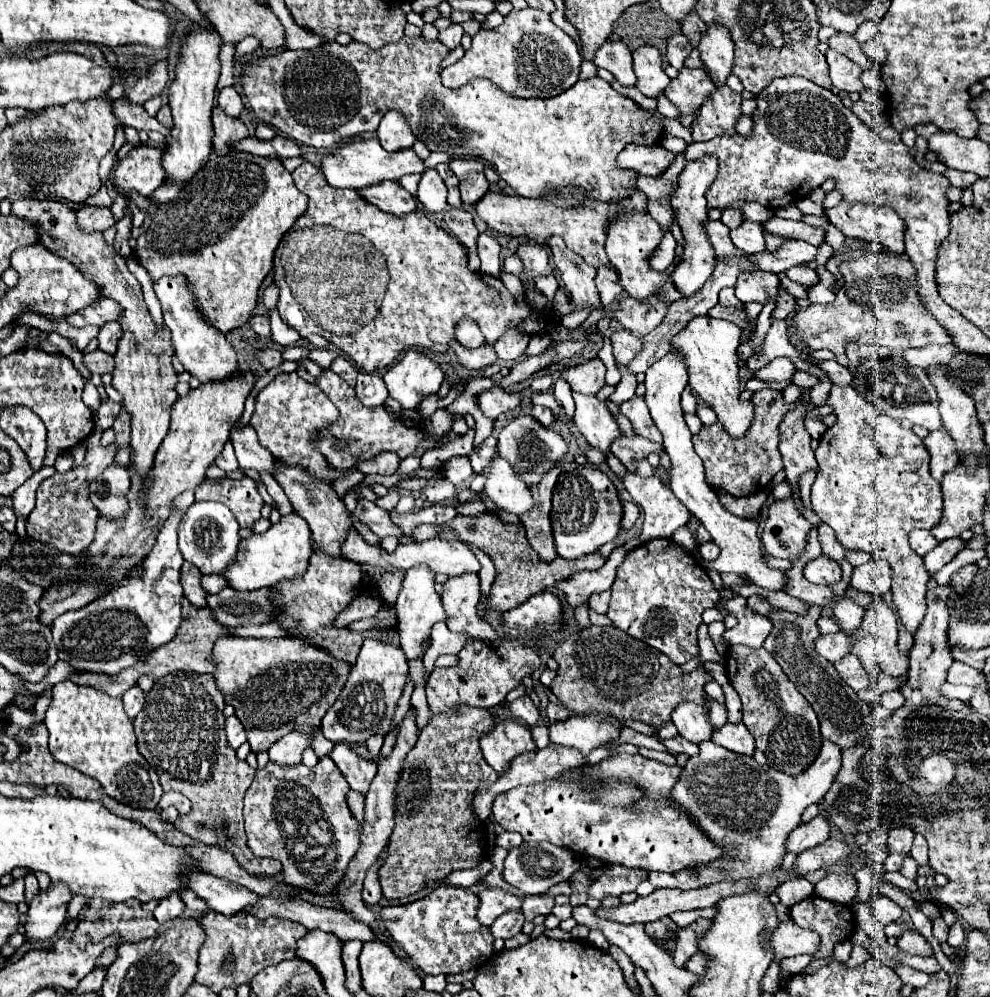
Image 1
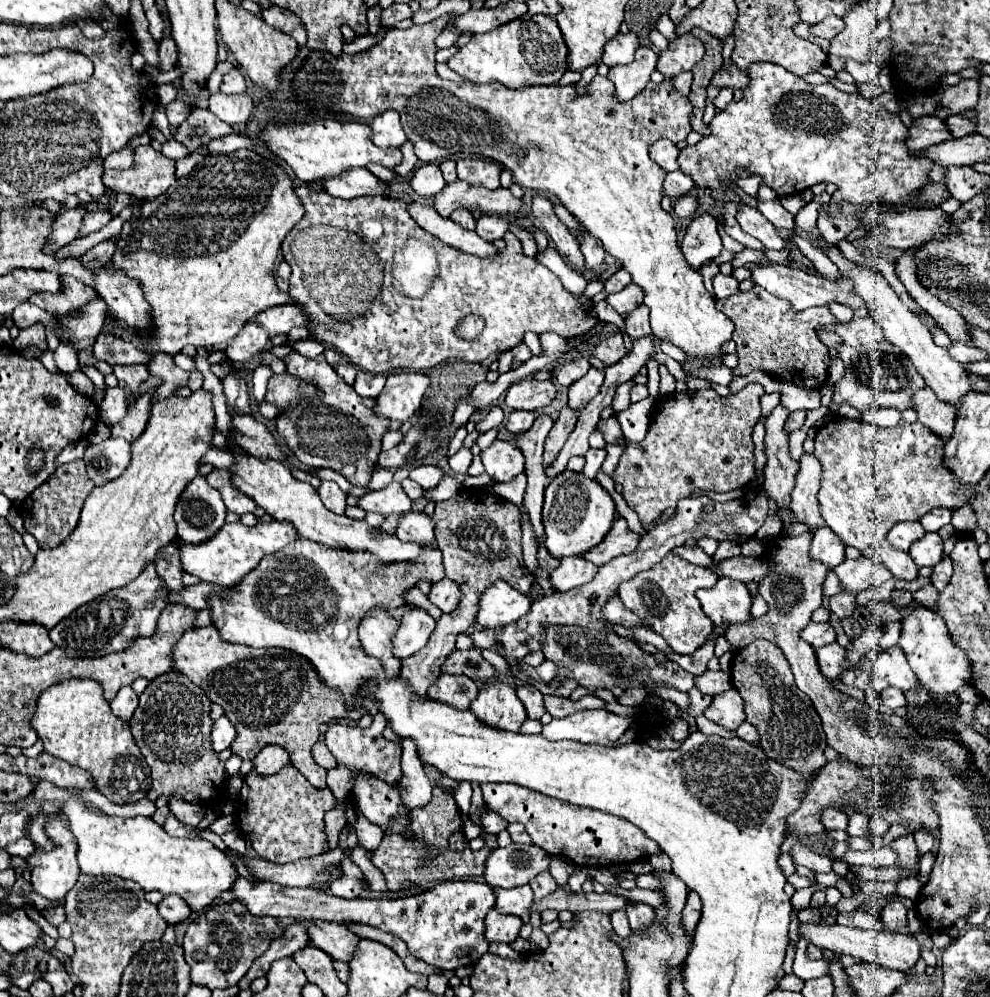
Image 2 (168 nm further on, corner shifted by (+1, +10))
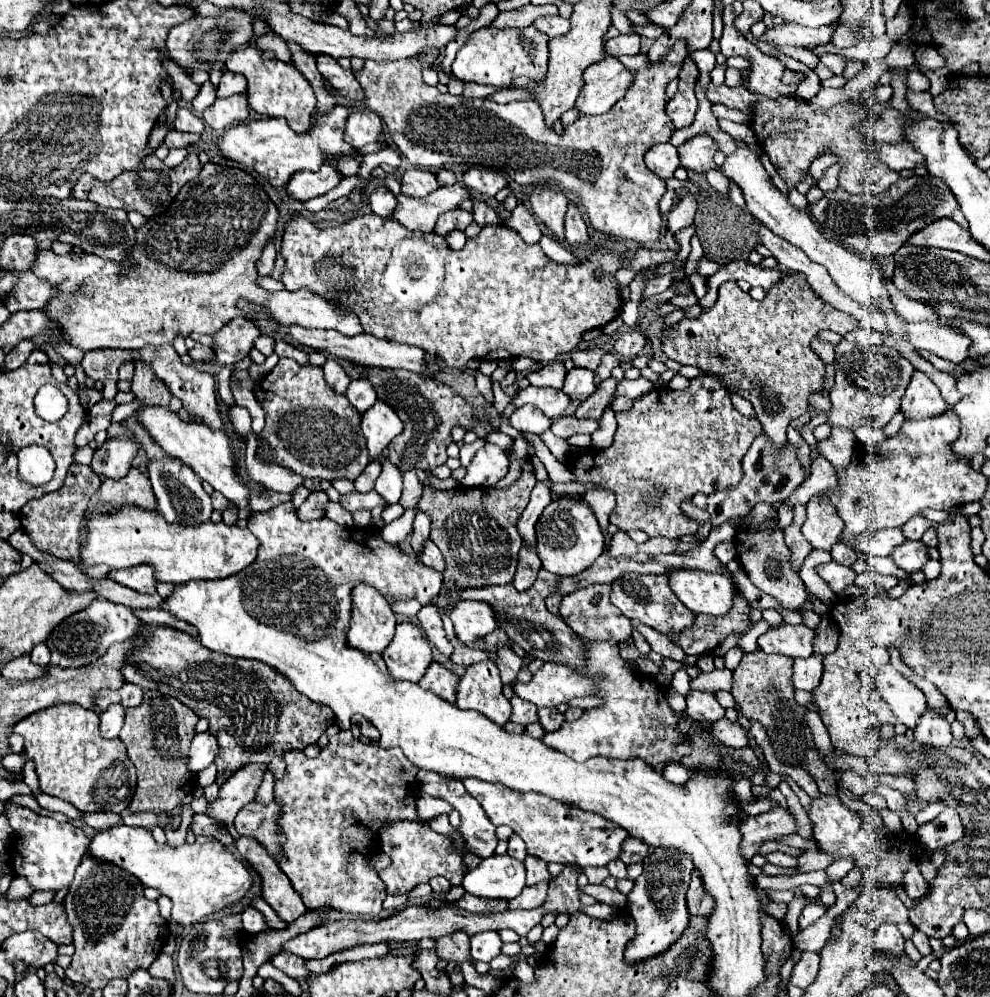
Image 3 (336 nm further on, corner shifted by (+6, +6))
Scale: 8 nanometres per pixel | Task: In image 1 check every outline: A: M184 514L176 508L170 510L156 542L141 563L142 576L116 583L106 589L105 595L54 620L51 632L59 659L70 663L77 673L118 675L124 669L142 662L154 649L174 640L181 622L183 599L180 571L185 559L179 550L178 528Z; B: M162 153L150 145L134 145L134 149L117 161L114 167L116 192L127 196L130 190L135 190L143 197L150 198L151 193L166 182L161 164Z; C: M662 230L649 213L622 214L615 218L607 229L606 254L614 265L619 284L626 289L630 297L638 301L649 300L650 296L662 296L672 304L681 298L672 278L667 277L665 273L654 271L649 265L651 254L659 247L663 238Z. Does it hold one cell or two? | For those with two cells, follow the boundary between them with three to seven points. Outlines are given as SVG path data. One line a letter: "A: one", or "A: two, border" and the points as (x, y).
A: one
B: one
C: one

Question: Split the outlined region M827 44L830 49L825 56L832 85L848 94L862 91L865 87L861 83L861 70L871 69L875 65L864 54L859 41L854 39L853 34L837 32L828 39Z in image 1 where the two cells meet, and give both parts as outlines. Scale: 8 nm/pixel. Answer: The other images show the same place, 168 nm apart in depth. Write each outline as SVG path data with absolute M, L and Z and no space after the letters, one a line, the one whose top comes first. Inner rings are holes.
M837 32L835 36L830 37L827 42L830 49L841 53L845 57L849 57L851 61L856 63L860 70L868 70L875 67L870 61L870 58L862 51L862 46L859 41L854 39L853 34Z
M828 49L825 54L829 76L832 80L832 85L840 91L847 91L847 93L860 92L864 89L861 83L861 70L856 63L845 57L841 53Z

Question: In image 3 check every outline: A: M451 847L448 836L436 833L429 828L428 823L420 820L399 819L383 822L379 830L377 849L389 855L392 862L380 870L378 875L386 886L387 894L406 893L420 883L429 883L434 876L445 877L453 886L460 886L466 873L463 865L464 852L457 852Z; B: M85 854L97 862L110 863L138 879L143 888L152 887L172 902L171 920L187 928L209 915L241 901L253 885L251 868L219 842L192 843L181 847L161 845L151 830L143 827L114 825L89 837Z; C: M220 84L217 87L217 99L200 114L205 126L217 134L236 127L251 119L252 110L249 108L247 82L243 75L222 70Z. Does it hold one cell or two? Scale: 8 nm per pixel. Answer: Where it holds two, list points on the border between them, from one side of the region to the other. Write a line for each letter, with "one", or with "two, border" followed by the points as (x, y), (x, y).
A: one
B: one
C: two, border (244, 92), (230, 95), (217, 98)

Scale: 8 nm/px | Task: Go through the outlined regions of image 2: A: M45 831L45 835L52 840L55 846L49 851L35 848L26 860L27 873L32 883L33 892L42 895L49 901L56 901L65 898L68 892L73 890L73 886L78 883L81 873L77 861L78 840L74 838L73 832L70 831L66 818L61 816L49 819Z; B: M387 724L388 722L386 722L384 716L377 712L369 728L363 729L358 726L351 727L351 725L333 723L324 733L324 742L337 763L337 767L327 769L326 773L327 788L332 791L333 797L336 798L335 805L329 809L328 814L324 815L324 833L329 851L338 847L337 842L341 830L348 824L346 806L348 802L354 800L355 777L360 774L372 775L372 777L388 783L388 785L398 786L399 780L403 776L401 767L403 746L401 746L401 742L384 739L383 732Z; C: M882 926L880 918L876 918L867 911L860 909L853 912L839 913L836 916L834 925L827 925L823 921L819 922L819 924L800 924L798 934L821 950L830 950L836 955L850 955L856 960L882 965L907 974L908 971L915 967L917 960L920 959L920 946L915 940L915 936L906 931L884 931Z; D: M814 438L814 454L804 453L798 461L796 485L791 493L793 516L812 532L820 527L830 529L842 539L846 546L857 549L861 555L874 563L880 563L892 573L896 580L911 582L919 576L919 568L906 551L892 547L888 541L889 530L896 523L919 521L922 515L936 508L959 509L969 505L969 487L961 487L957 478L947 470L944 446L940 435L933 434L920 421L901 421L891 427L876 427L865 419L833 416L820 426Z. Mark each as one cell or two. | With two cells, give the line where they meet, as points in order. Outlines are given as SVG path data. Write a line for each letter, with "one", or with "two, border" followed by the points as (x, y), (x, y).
A: one
B: one
C: two, border (835, 923), (853, 928), (883, 930)
D: two, border (814, 453), (814, 456), (821, 465), (816, 499), (820, 517), (825, 525)

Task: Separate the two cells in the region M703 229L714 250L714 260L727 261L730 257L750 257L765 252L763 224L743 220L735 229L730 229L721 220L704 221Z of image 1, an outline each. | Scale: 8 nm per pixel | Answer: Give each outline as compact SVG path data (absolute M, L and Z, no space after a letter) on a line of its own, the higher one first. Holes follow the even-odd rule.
M708 218L703 223L703 229L705 229L712 250L714 250L714 260L717 264L718 261L727 261L727 258L730 257L750 257L734 245L729 234L731 229L726 227L721 220L712 221Z
M743 220L743 223L729 231L729 234L738 249L744 254L753 255L765 252L763 231L762 223Z

